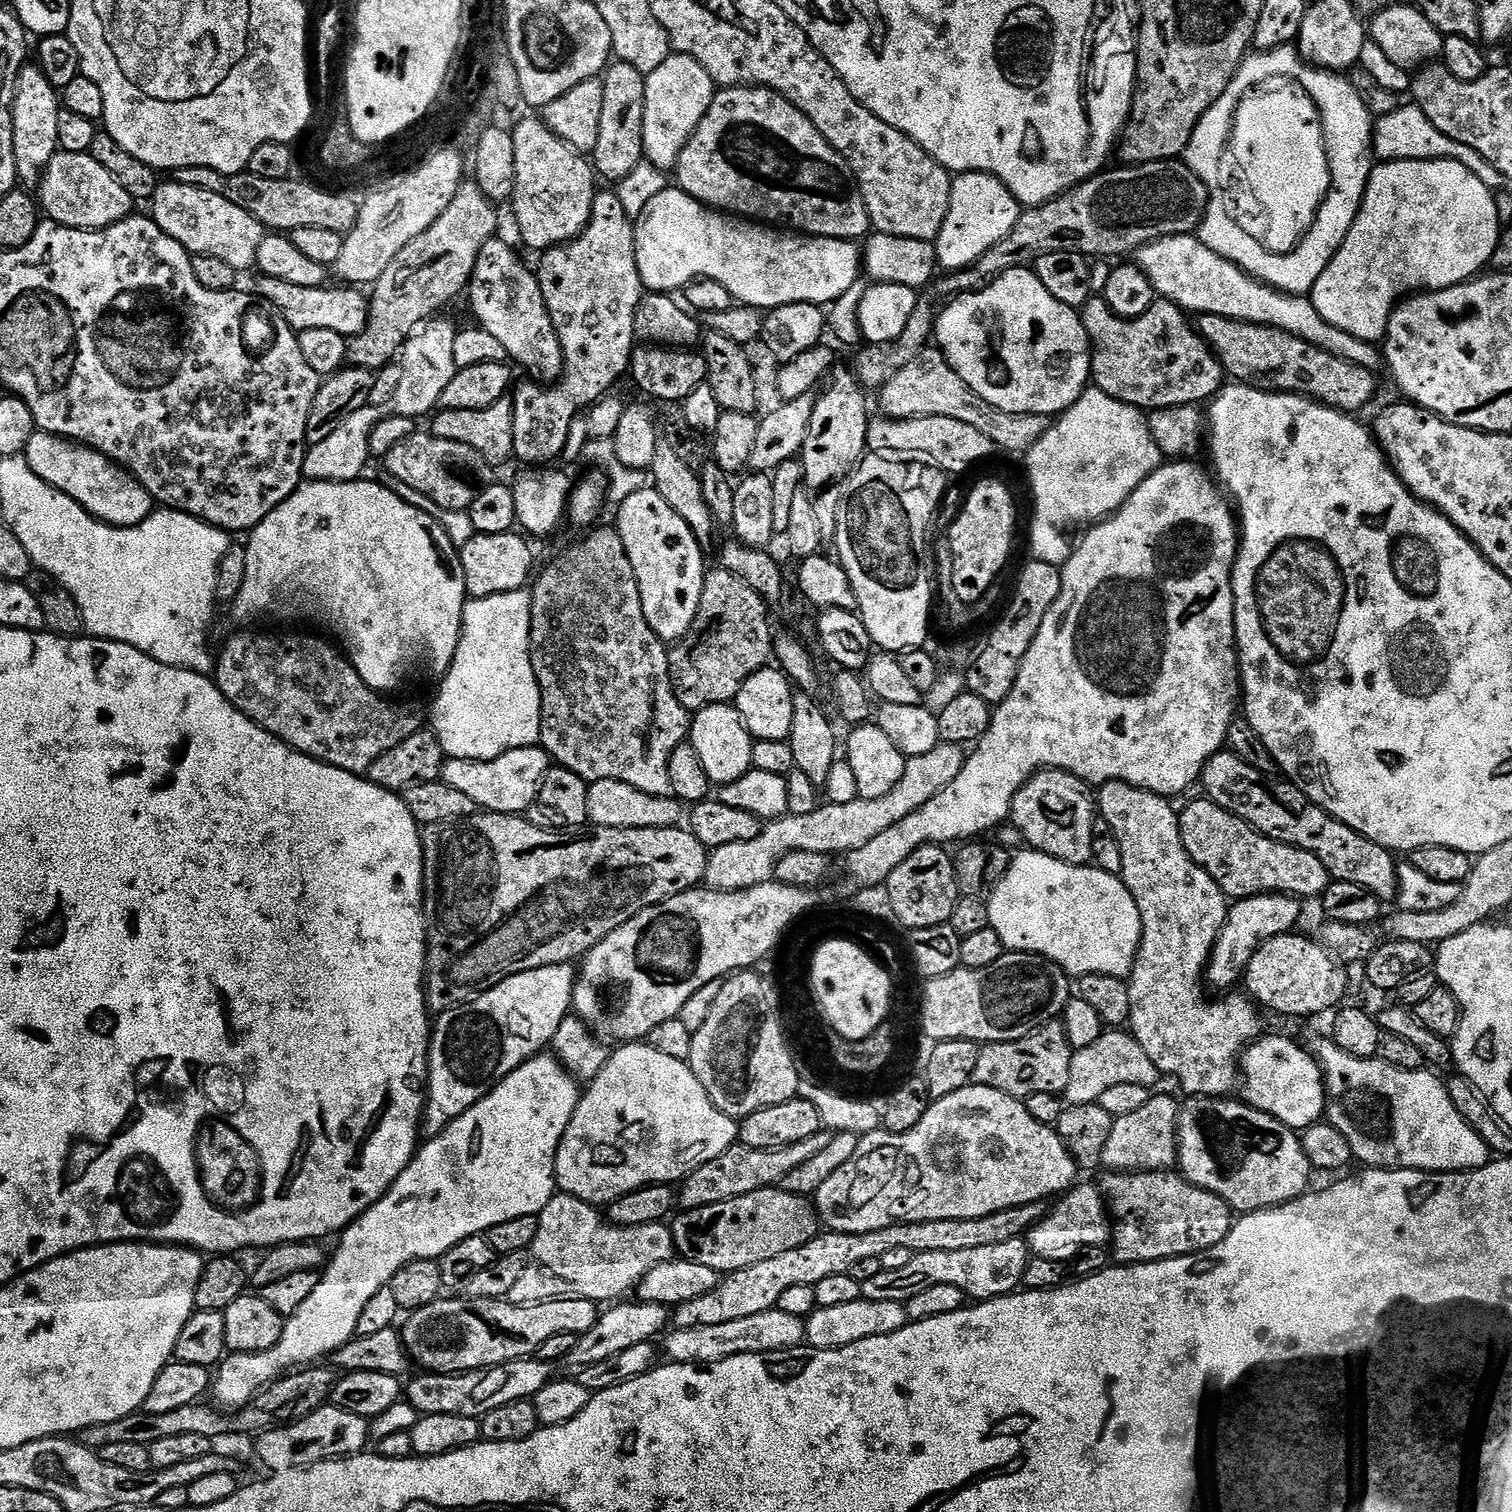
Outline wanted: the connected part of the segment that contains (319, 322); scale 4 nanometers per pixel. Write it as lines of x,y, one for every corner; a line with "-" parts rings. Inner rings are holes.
263,274
257,275
256,292
276,311
275,315
285,320
292,331
299,334
306,330
332,330
334,334
351,338
357,336
368,320
368,300
359,287
336,286
294,286
294,282
282,282
278,278
270,278

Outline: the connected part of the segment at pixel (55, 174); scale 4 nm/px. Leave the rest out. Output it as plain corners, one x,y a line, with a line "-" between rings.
57,151
38,185
38,204
47,219
67,228
95,230
117,224
133,211
134,201
88,152

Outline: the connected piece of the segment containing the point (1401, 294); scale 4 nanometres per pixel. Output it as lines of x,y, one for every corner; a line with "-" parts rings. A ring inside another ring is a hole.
1389,160
1377,163
1370,174
1370,182
1366,186
1364,201
1358,210
1358,218
1354,218
1354,226
1350,230
1350,234
1346,234
1346,242
1342,242
1338,254
1334,254
1330,266
1326,266
1326,270
1322,270
1322,278
1318,278
1318,282
1312,288
1310,299
1313,306
1317,308
1318,314
1330,326
1336,326
1338,330
1346,331
1354,338
1371,342
1383,341
1388,332
1388,320
1392,317
1398,302
1413,294
1440,292
1443,288
1453,288
1479,277
1492,263
1492,256
1500,244
1501,231
1502,223
1496,209
1496,197
1493,189
1488,188
1482,182
1482,178
1478,178
1473,172
1466,170
1466,166
1462,166
1462,162
1454,162
1453,160

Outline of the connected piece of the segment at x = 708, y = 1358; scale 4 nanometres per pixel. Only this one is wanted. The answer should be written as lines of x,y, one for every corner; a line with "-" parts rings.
771,1308
766,1310
762,1314
750,1314
750,1318
737,1318
735,1322
721,1322
719,1326
698,1326
697,1328
676,1328
675,1330
667,1333
668,1341
664,1344
664,1352
668,1355
667,1359
674,1364
713,1364
719,1360
725,1360
731,1356
737,1356
738,1354
758,1354
759,1352
788,1352
792,1348
799,1348
805,1343
806,1337
804,1334
805,1321
801,1317
794,1314
782,1314
782,1310
777,1308

